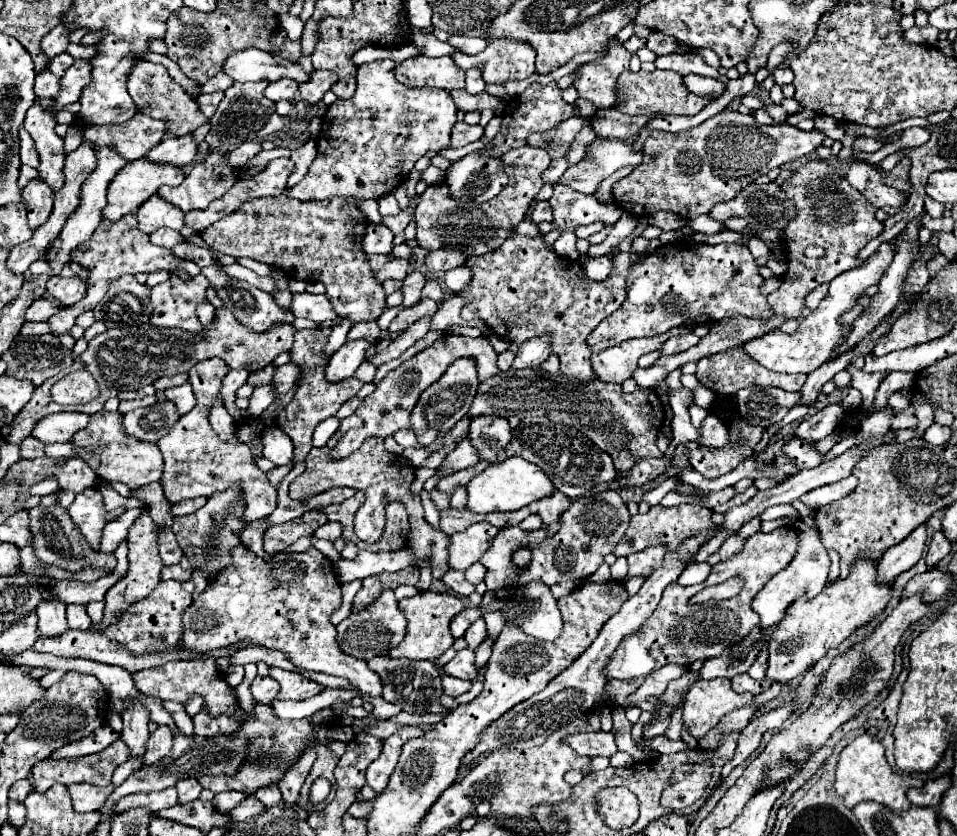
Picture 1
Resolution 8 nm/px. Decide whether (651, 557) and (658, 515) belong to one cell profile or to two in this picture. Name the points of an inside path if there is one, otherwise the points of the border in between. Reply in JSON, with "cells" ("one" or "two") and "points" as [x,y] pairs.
{"cells":"two","points":[[627,557],[630,554],[634,554],[634,552],[639,552],[655,545],[665,545],[667,551]]}

